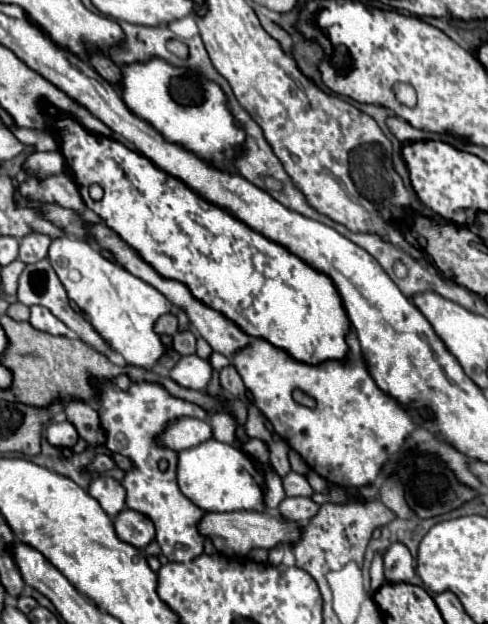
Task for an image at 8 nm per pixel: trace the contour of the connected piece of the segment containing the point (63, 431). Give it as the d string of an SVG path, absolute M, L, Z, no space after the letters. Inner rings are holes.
M65 418L53 422L47 428L47 440L51 446L65 446L65 448L73 448L75 442L79 440L79 434L75 430L75 426L71 422L67 422Z

